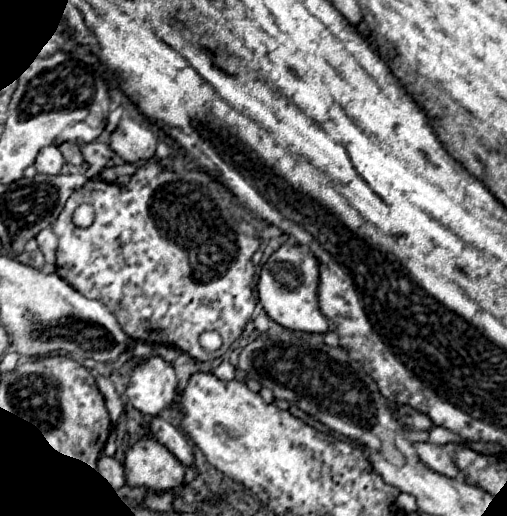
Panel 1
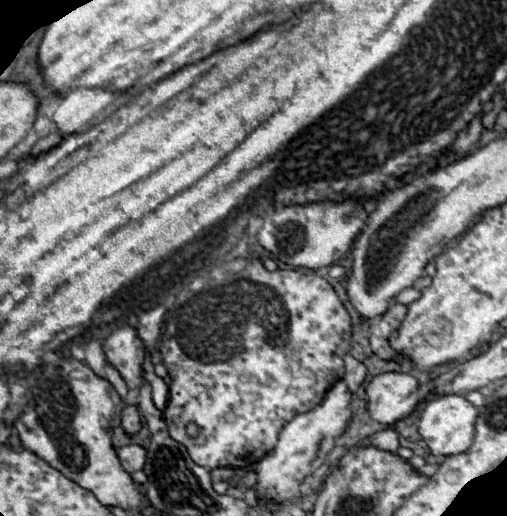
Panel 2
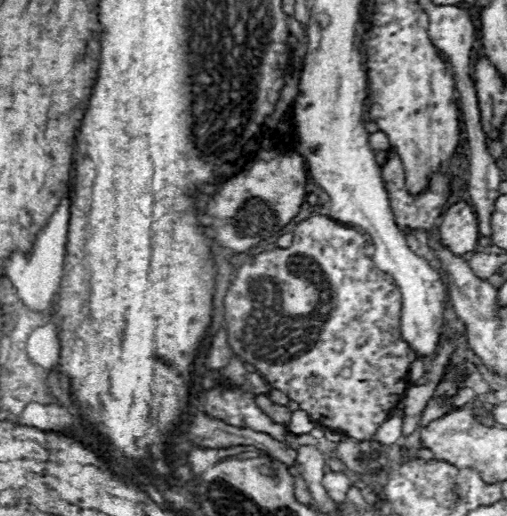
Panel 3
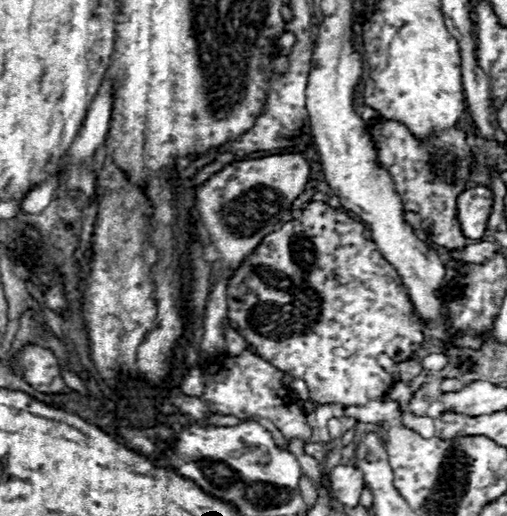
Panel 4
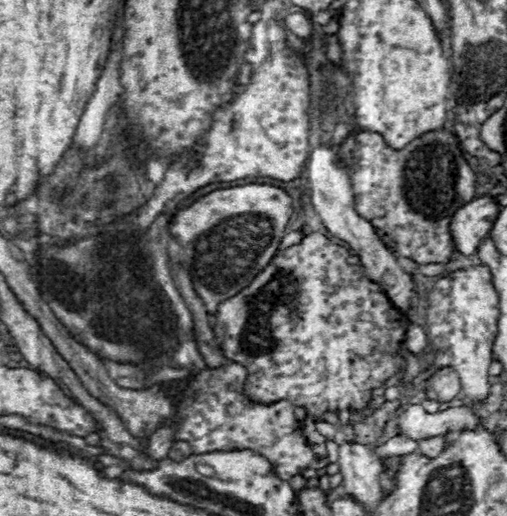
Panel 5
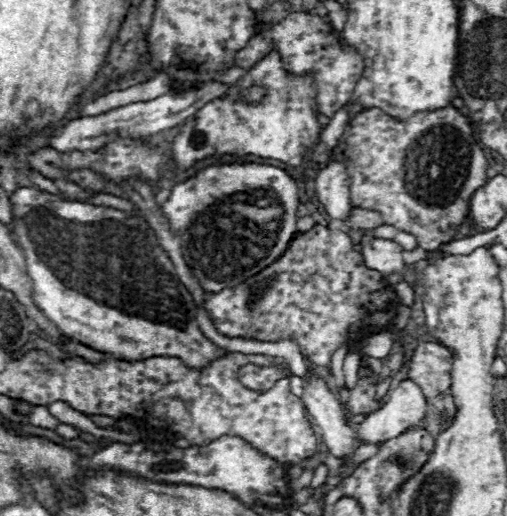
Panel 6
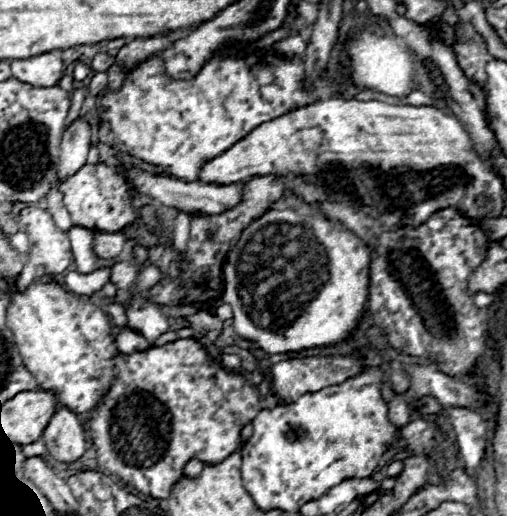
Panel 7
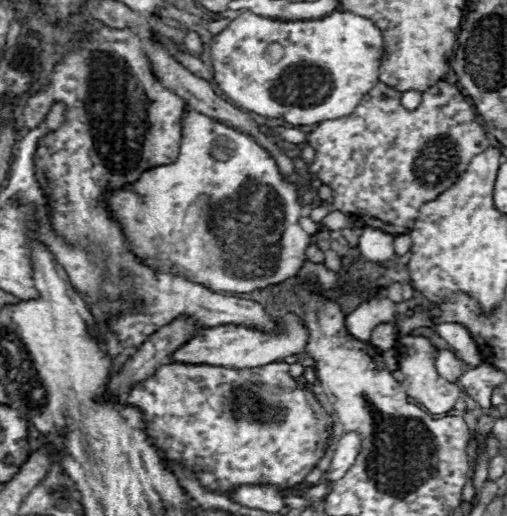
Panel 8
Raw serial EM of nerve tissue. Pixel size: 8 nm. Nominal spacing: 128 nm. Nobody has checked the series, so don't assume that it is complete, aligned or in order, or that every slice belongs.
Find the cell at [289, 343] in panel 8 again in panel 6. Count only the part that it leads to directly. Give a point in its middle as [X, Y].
[99, 275]

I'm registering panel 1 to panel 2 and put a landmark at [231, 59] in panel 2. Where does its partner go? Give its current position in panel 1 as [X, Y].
[452, 170]

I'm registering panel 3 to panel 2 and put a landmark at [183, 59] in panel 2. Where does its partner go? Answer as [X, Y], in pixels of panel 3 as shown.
[56, 183]

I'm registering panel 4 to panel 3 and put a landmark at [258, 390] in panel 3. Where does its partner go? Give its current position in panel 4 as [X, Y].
[263, 377]

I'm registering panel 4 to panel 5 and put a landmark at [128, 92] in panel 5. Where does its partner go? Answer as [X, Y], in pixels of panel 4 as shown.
[144, 59]

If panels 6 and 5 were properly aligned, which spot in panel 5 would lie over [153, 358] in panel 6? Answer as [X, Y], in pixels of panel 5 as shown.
[152, 377]

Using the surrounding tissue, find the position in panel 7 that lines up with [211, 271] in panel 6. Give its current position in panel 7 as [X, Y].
[284, 226]

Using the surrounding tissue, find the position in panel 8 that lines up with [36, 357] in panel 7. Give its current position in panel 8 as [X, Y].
[492, 277]

